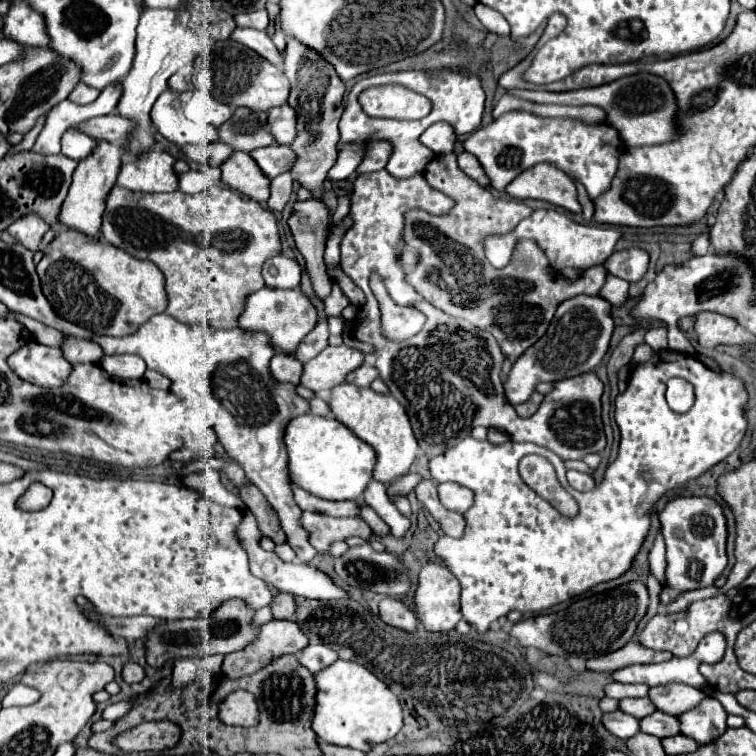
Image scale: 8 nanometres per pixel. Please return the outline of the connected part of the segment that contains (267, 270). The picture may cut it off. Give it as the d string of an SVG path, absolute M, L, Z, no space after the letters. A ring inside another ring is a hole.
M279 255L275 259L265 261L263 279L265 285L273 289L295 289L301 283L301 267L297 265L295 259Z

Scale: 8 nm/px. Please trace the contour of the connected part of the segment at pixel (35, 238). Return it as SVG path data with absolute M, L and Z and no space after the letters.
M27 215L25 219L17 219L17 223L11 223L7 231L19 245L37 253L47 229L49 227L43 219L37 219L35 215Z

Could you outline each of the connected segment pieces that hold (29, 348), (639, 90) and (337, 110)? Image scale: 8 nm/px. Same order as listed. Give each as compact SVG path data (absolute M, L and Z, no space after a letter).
M37 341L19 347L9 355L7 365L15 375L39 387L59 387L71 371L71 363L63 357L59 347L47 347Z
M635 73L631 77L621 77L613 83L581 89L581 91L569 91L569 93L549 93L549 91L521 91L511 89L507 91L513 97L543 103L543 105L597 105L605 111L605 123L613 129L617 129L619 137L625 141L627 147L641 147L641 145L653 145L653 143L667 143L669 139L675 139L675 127L673 127L673 115L677 111L673 91L669 91L669 85L651 73Z
M293 39L287 43L287 49L285 49L283 73L291 83L291 95L287 103L297 113L297 137L289 145L293 153L297 155L291 167L291 175L301 187L305 187L311 193L313 199L321 201L325 193L327 171L335 165L335 159L339 153L337 151L337 139L339 139L337 123L343 113L341 99L345 93L345 85L329 63L325 63L315 51L301 47L301 43Z

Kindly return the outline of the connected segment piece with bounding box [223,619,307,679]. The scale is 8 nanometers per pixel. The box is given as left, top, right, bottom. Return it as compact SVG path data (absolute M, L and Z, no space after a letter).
M271 619L269 623L259 627L253 643L225 657L223 675L229 679L251 675L265 667L269 661L273 661L277 655L285 653L297 655L305 645L307 637L295 621Z

